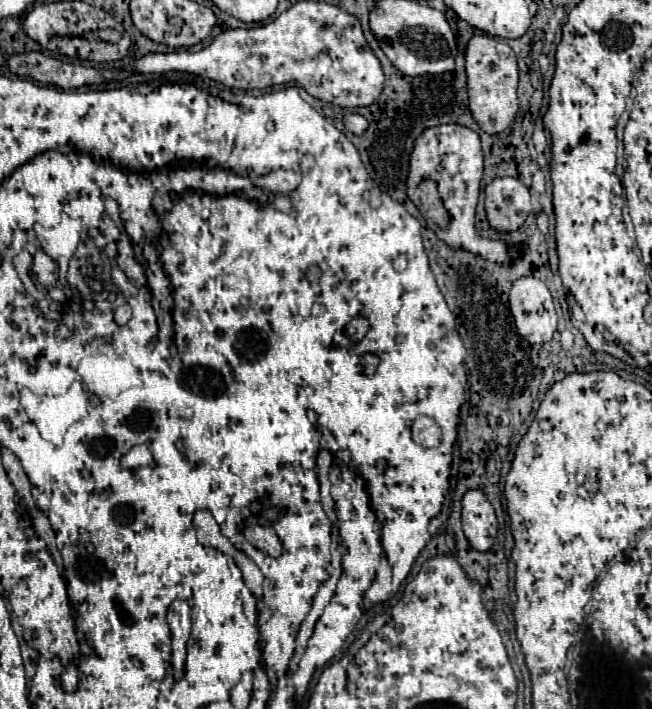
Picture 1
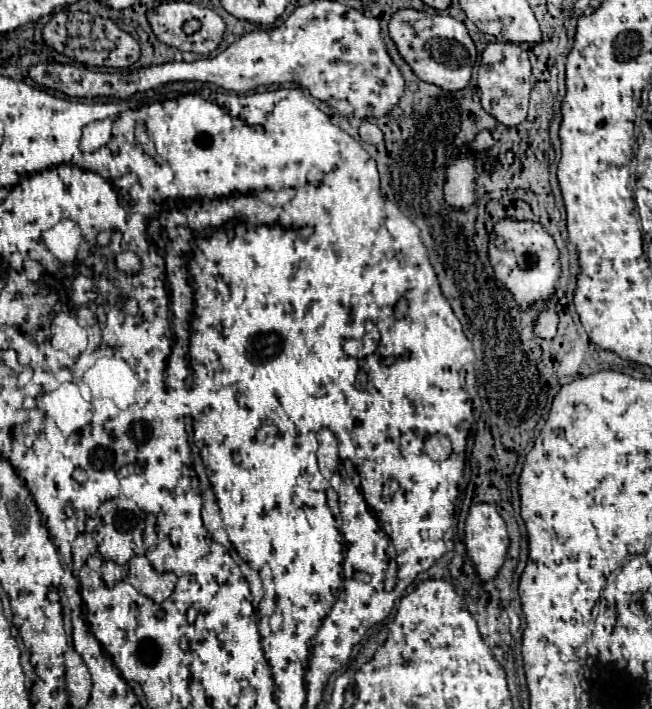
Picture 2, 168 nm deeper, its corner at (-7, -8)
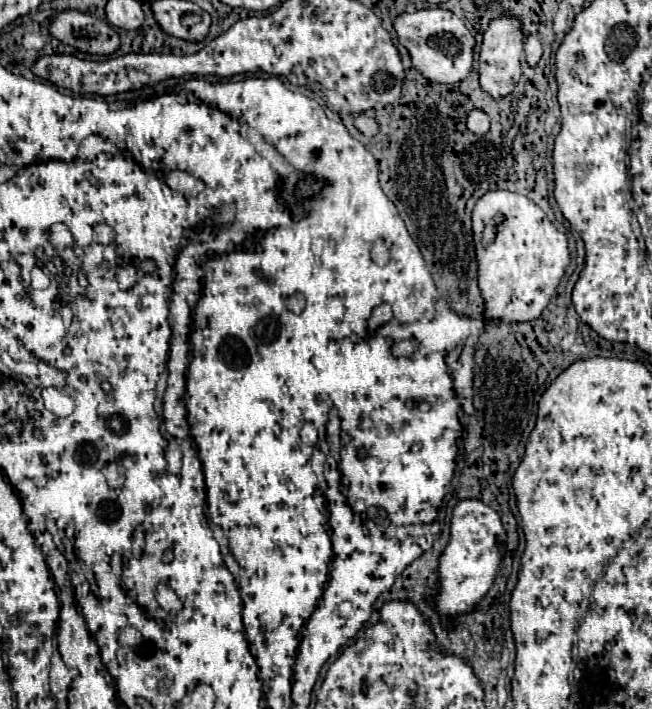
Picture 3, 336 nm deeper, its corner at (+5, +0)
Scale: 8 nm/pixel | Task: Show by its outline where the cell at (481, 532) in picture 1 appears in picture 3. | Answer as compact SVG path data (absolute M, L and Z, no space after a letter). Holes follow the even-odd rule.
M462 500L456 504L450 524L450 542L440 556L440 594L436 596L436 608L440 614L468 612L478 604L488 588L494 584L496 570L502 560L506 532L500 516L480 500Z

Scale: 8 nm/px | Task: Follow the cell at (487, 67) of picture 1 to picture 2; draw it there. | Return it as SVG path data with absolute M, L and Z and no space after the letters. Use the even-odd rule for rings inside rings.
M502 42L502 44L488 44L480 70L478 70L478 88L482 90L482 106L486 112L490 112L500 124L504 126L516 126L522 120L526 120L528 112L528 98L530 98L530 60L528 54L512 42Z

